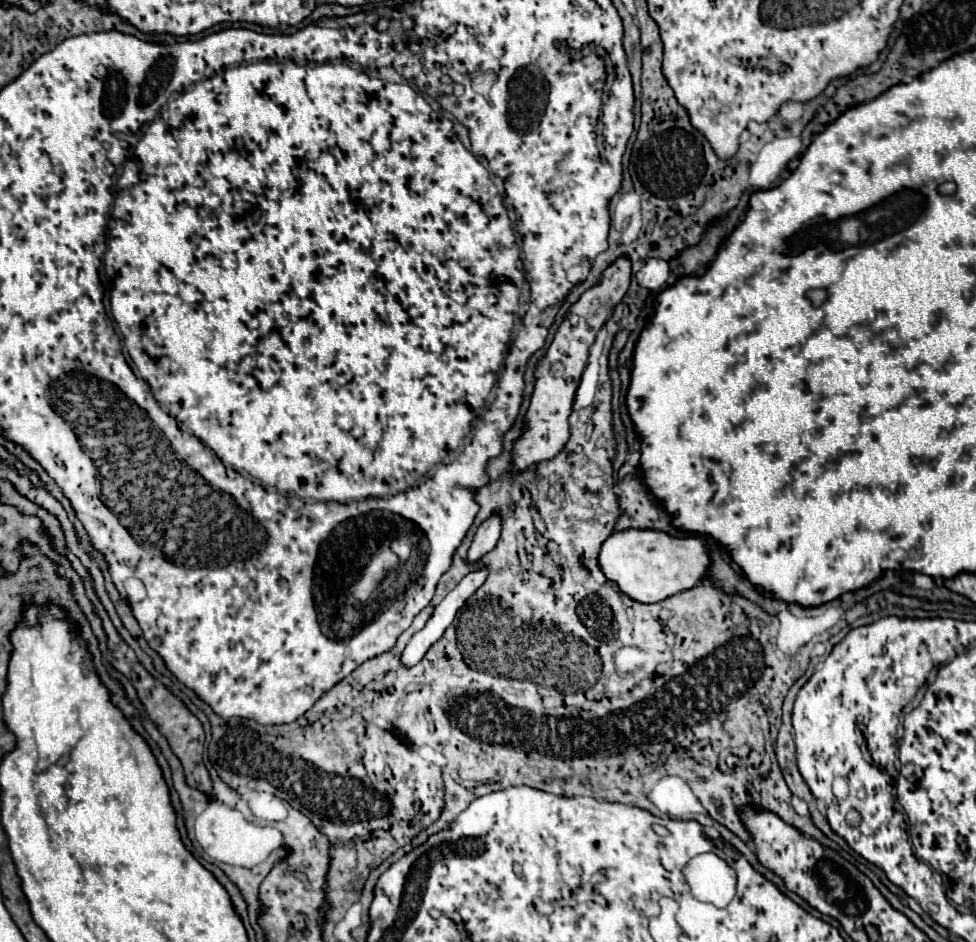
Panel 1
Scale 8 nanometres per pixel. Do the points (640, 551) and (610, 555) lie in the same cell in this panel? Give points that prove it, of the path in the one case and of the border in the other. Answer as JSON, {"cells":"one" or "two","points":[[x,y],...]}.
{"cells":"one","points":[[625,551]]}

